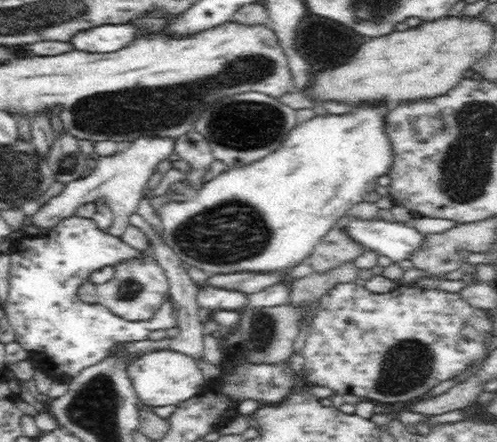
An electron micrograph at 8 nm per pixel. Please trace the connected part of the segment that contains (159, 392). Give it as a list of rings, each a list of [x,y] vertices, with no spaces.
[[[118,342],[110,348],[108,356],[124,361],[126,376],[136,391],[139,402],[146,406],[181,405],[185,400],[195,397],[204,388],[206,381],[192,357],[181,352],[160,349],[147,351],[146,354],[131,354],[125,350],[128,342]]]

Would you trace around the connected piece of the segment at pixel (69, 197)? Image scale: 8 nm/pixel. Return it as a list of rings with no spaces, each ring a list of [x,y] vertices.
[[[140,137],[121,146],[114,156],[98,158],[96,168],[92,173],[87,177],[65,183],[65,189],[59,195],[40,206],[40,209],[33,216],[26,218],[26,227],[35,225],[49,230],[62,219],[74,216],[78,206],[87,202],[104,201],[114,215],[112,226],[108,228],[107,233],[121,238],[124,228],[129,224],[129,216],[136,212],[138,204],[142,200],[142,192],[147,187],[150,176],[155,173],[160,162],[167,160],[170,154],[176,152],[176,141],[177,137]]]

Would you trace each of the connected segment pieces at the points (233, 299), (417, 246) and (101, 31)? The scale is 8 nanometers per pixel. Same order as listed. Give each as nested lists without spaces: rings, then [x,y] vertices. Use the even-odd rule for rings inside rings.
[[[206,285],[200,290],[197,296],[197,304],[210,312],[220,309],[241,311],[250,300],[250,295],[247,292],[226,290],[210,285]]]
[[[348,218],[344,227],[340,227],[354,243],[362,245],[364,250],[388,256],[392,262],[406,260],[425,247],[427,234],[420,234],[409,224],[399,221],[360,220]]]
[[[130,23],[105,24],[78,32],[70,38],[69,44],[78,51],[105,54],[121,50],[136,38],[137,33]]]

